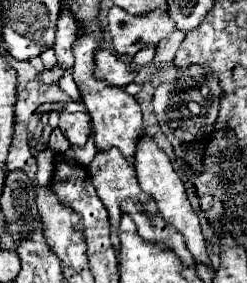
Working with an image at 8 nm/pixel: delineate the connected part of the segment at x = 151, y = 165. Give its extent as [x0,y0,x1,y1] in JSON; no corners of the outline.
[135,136,211,266]

